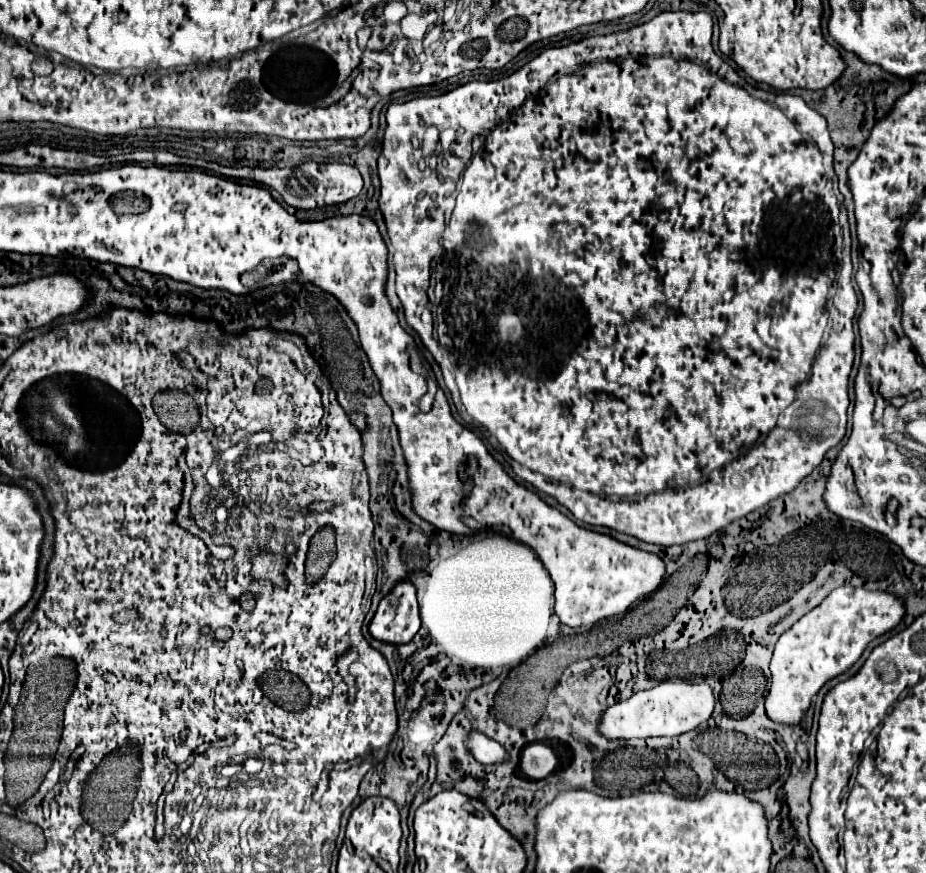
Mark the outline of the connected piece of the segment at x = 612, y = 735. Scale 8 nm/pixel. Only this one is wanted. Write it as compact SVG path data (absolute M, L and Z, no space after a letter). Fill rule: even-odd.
M661 682L651 690L635 692L629 700L607 706L597 722L597 732L607 740L631 740L651 736L679 736L707 722L715 708L715 696L707 682Z

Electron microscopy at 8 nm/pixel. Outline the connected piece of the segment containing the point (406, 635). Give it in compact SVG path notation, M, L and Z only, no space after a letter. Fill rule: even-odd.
M409 582L397 584L391 594L387 594L371 624L369 624L369 634L387 644L407 644L413 640L421 626L419 620L419 606L417 606L417 596L415 588Z

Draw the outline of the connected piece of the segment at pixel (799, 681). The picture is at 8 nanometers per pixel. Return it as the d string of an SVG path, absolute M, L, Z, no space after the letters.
M839 586L839 588L835 588L817 608L813 608L811 612L807 612L803 618L799 618L785 634L781 634L781 638L779 638L779 642L777 642L777 646L775 646L775 652L773 652L773 660L771 660L771 674L773 674L773 682L771 682L771 690L769 690L769 696L767 696L767 702L765 702L765 710L767 710L767 716L771 718L771 720L777 720L777 722L783 722L783 724L791 724L791 726L795 726L795 724L799 724L801 720L803 720L803 714L807 712L807 708L811 706L811 698L819 692L819 688L825 684L825 682L829 682L831 678L835 678L835 676L839 676L839 674L843 674L843 672L847 672L857 660L859 660L859 656L863 654L863 650L865 650L865 646L873 640L873 638L877 638L877 636L881 636L881 634L885 634L885 632L889 632L889 630L893 630L901 620L903 620L903 616L905 616L905 604L895 596L895 594L889 594L889 592L881 592L881 590L863 590L863 588L855 588L855 586Z

